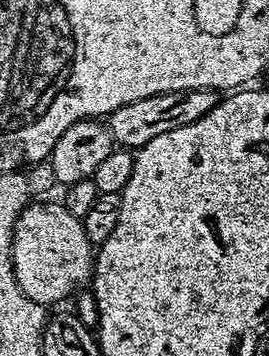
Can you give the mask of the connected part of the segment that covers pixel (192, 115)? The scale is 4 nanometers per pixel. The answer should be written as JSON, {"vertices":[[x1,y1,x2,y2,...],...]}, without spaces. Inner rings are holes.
{"vertices":[[185,89,141,97,141,101,129,101,112,115,106,116,107,132,120,148,138,149,153,141,153,137,169,133,169,129,181,129,181,125,193,125,193,121,201,121,201,117,205,117,220,98,220,92,211,89]]}

